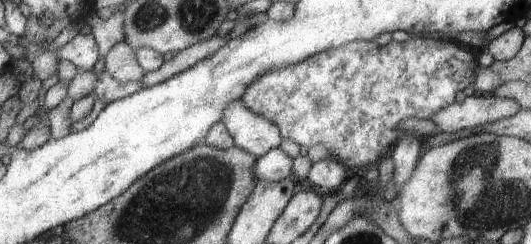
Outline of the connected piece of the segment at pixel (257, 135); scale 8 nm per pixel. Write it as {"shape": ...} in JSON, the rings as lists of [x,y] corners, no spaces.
{"shape":[[[244,99],[235,102],[227,110],[225,122],[234,134],[237,145],[257,158],[282,143],[278,126],[250,109]]]}

